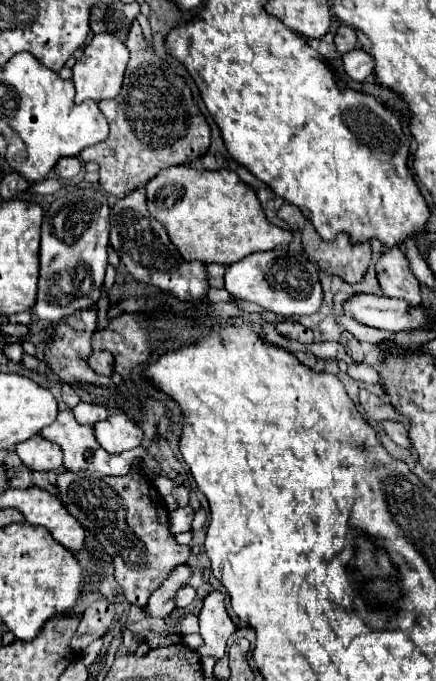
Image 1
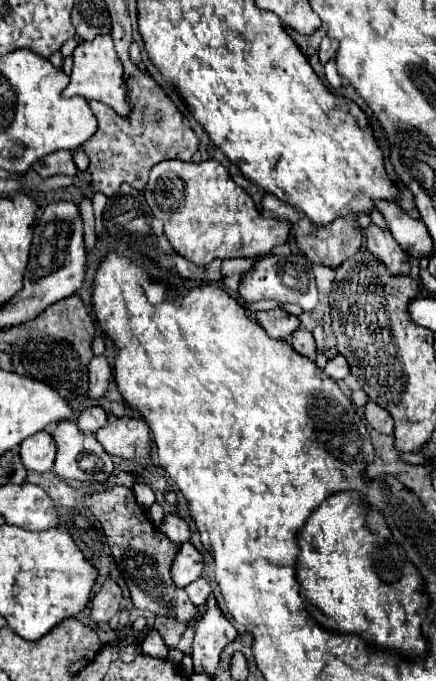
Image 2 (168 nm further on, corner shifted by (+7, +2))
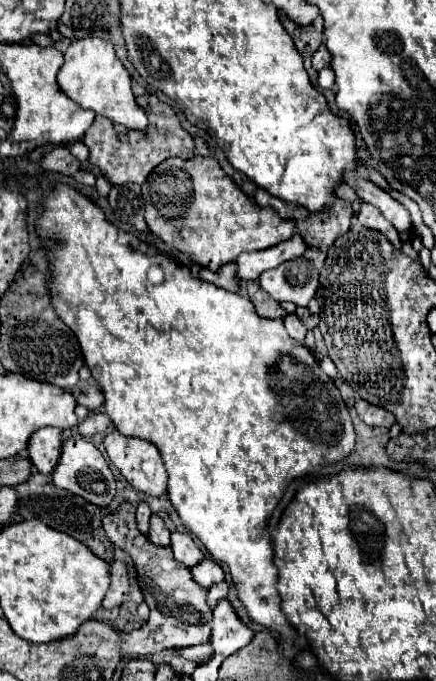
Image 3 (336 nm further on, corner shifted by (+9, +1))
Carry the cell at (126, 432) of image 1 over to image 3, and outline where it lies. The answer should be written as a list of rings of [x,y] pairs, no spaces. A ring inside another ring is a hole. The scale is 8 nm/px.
[[[117,429],[109,431],[103,439],[105,443],[105,449],[107,449],[107,455],[111,459],[111,463],[119,469],[119,473],[133,485],[137,487],[139,491],[147,493],[147,495],[163,495],[167,493],[167,473],[165,473],[165,465],[161,461],[161,455],[159,455],[159,449],[147,441],[147,439],[139,439],[139,437],[127,437],[127,435],[121,435]]]

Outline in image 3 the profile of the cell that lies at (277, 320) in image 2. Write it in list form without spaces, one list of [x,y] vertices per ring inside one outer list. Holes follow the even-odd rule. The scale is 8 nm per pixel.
[[[251,281],[251,285],[247,285],[247,295],[251,299],[251,303],[255,305],[255,311],[259,313],[259,317],[265,317],[265,319],[285,319],[287,317],[287,311],[271,301],[271,297],[267,297],[267,293],[263,293],[263,289],[259,289],[257,283]]]

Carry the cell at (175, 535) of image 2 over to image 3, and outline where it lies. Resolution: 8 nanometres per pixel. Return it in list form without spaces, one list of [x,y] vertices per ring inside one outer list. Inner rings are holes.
[[[173,531],[171,533],[171,549],[173,549],[175,557],[179,557],[179,561],[187,567],[197,565],[197,561],[203,559],[203,551],[199,549],[199,545],[195,543],[195,539],[189,533]]]

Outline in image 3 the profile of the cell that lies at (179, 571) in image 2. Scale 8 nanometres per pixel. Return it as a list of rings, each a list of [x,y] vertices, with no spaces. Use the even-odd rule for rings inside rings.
[[[203,557],[195,567],[191,567],[191,577],[197,585],[201,587],[207,587],[207,585],[213,585],[217,581],[223,581],[225,573],[223,569],[209,557]]]

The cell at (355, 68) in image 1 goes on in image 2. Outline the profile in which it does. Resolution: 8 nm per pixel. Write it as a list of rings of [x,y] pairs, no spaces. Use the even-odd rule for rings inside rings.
[[[329,60],[329,62],[325,64],[325,80],[327,80],[333,88],[339,88],[339,86],[341,86],[341,76],[339,76],[339,72],[337,72],[337,68],[335,68],[335,60]]]

